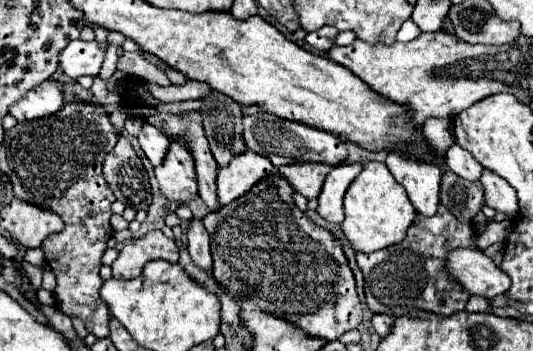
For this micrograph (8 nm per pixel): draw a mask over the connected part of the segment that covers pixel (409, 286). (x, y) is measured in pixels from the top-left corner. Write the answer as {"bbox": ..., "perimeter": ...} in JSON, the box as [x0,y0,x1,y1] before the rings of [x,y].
{"bbox":[356,204,476,318],"perimeter":[[[440,204],[432,218],[418,216],[402,242],[372,254],[356,254],[356,264],[364,274],[364,292],[370,312],[398,318],[410,314],[414,308],[440,316],[452,316],[464,310],[470,296],[448,278],[444,262],[446,254],[454,248],[476,248],[474,238],[474,226],[458,222],[456,216]]]}

